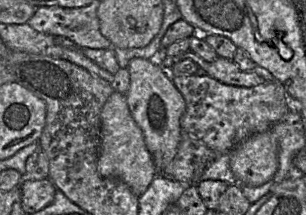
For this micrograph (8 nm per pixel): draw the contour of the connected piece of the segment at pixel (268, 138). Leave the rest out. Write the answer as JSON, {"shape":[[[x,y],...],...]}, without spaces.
{"shape":[[[270,129],[248,137],[232,149],[230,168],[239,184],[259,187],[273,179],[278,155],[278,140]]]}

